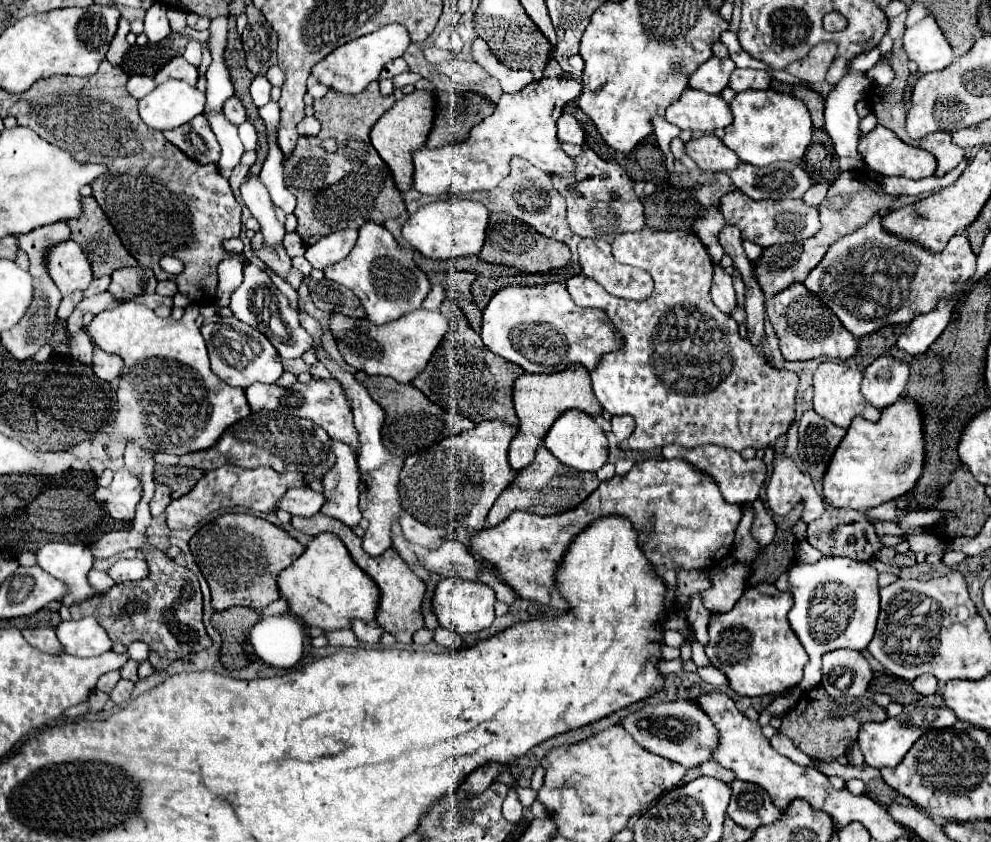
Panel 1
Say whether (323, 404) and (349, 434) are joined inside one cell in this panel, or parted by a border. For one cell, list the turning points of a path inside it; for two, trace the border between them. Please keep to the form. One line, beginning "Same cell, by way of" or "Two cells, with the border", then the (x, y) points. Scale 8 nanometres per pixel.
Same cell, by way of (339, 420)

